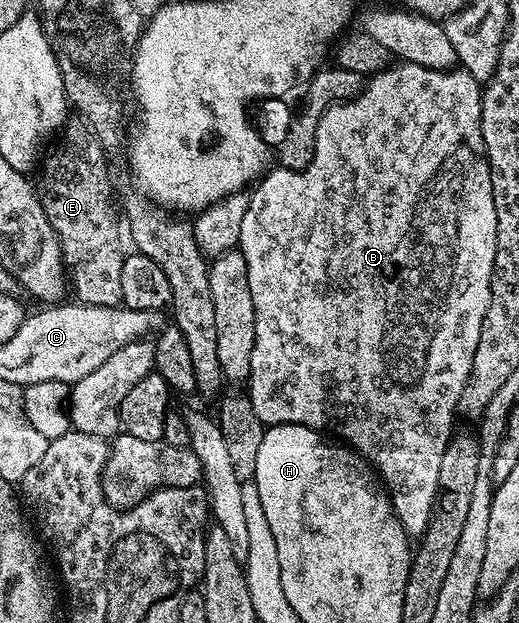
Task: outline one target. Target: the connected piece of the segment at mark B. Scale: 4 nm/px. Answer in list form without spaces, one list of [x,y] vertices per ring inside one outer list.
[[[407,63],[389,64],[381,73],[373,73],[367,78],[363,91],[353,101],[342,101],[324,110],[316,128],[312,158],[304,170],[276,167],[255,182],[246,216],[242,218],[238,248],[246,259],[250,299],[254,299],[254,355],[250,355],[250,375],[246,382],[254,415],[258,415],[266,427],[305,425],[329,434],[337,433],[332,435],[347,442],[376,470],[387,488],[396,518],[412,539],[423,537],[430,523],[432,504],[436,502],[438,491],[438,466],[454,436],[452,412],[457,412],[460,396],[470,379],[474,351],[478,351],[482,323],[492,298],[496,212],[488,152],[484,149],[480,126],[481,96],[481,82],[459,67],[427,69]]]

